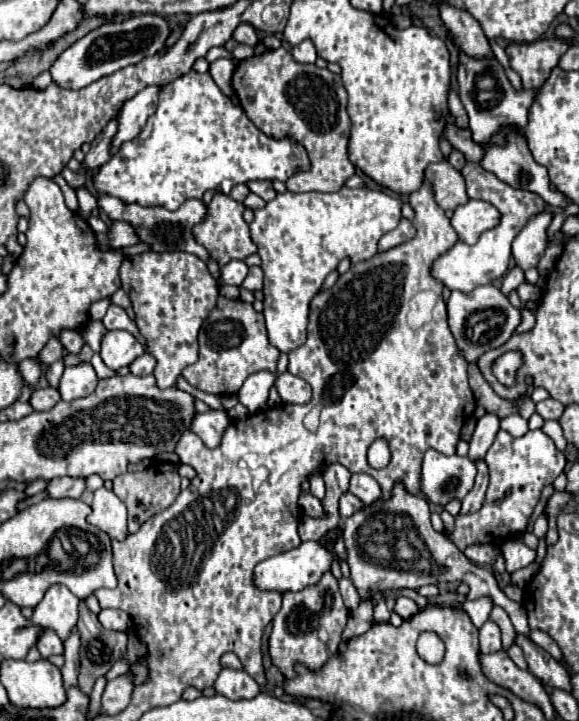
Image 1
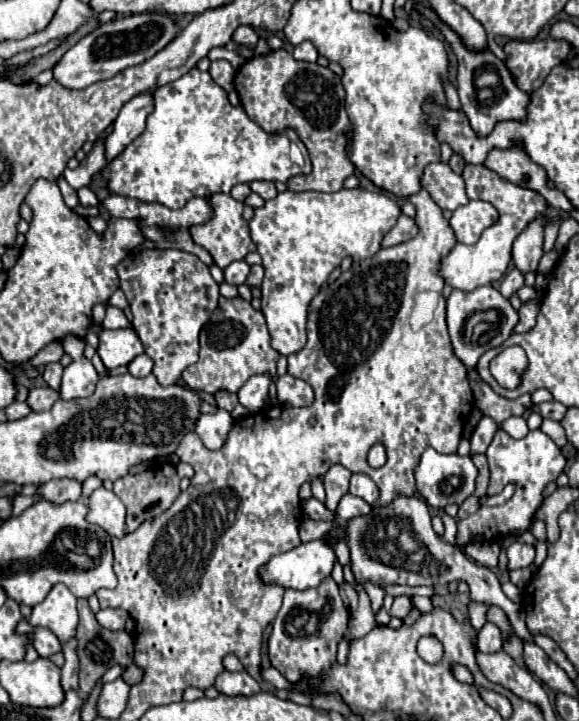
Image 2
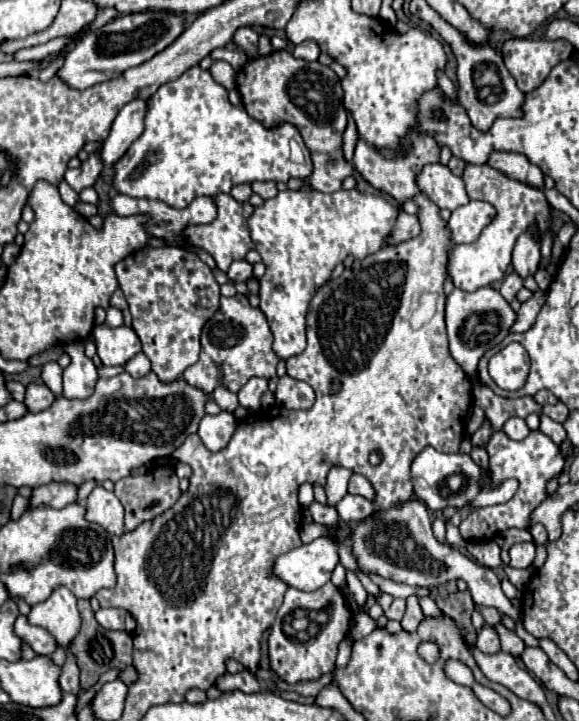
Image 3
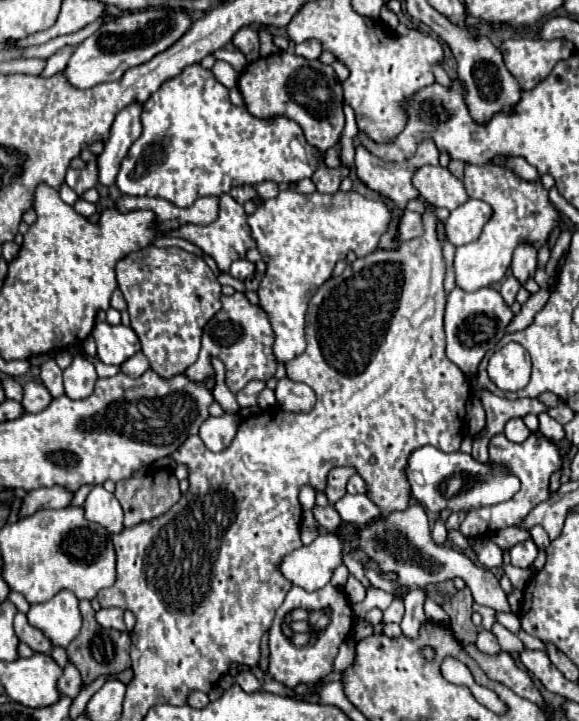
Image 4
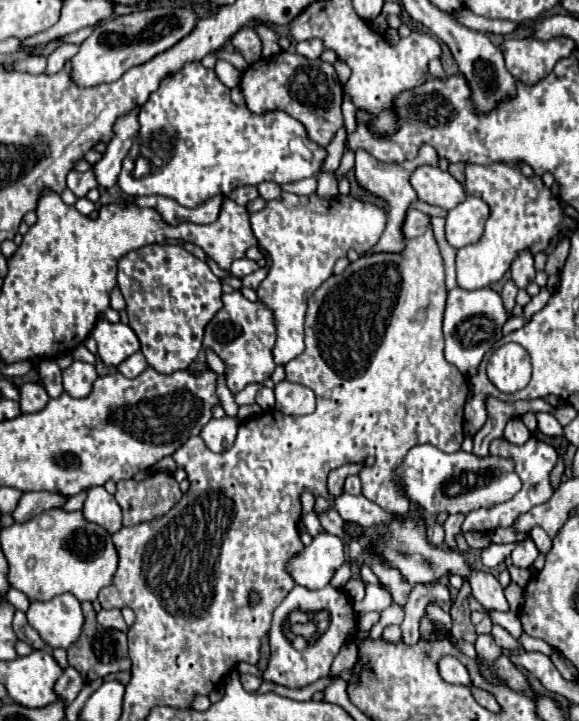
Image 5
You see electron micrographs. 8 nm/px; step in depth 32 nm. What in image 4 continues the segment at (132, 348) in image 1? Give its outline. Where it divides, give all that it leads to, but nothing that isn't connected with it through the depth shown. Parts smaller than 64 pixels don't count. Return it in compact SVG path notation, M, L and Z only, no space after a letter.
M98 322L92 330L92 336L98 346L98 358L104 364L120 366L124 360L140 350L140 340L136 332L124 324L112 326L108 322Z

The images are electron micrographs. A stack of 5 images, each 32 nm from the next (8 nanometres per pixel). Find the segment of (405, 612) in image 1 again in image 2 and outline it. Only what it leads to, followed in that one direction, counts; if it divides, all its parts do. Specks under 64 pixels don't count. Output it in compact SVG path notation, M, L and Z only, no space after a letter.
M406 596L394 598L394 604L392 604L392 608L388 610L388 614L390 614L392 618L400 618L400 620L402 620L408 612L410 612L410 598L406 598Z

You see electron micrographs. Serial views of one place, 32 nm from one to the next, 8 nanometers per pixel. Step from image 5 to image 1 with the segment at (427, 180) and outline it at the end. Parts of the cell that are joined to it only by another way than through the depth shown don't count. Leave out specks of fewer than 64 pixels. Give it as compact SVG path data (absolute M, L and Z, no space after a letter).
M446 160L430 164L424 172L424 178L432 184L432 194L436 204L444 210L454 210L470 200L466 196L462 174L456 172Z

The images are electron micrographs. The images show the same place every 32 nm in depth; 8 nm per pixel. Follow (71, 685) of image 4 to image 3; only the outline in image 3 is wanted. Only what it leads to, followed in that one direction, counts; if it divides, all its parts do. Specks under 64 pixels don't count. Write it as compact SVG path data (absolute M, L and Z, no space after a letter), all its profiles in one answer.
M68 654L68 660L62 668L60 688L62 688L62 692L72 692L72 694L80 692L80 672L78 672L78 666L76 666L72 654Z

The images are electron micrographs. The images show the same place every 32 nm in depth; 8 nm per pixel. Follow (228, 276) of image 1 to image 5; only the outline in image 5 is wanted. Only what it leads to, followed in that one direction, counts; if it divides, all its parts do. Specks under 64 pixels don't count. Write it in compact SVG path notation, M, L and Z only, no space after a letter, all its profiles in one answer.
M240 258L240 260L234 260L234 262L232 262L230 272L232 272L236 278L242 278L242 276L246 276L246 274L256 272L258 268L260 268L258 262L254 262L254 260L250 260L250 258Z

